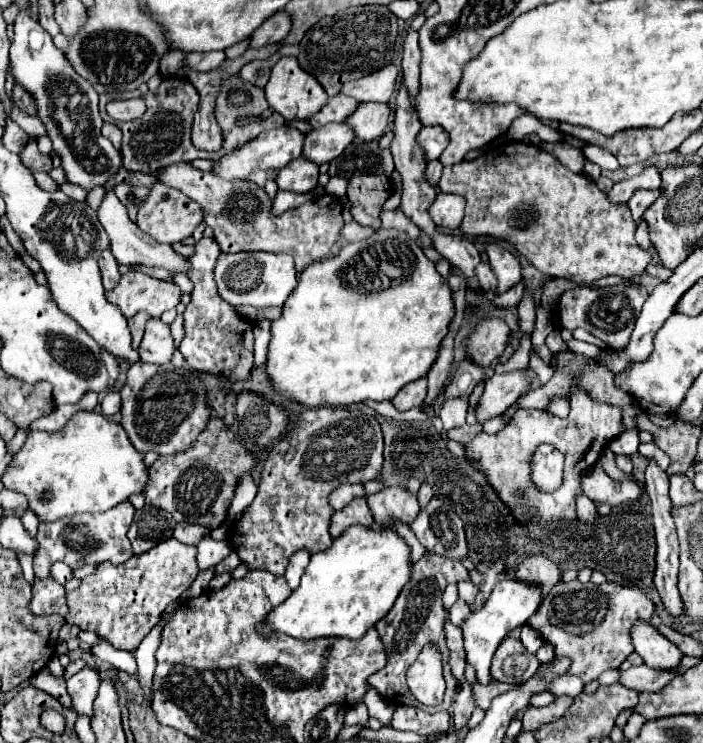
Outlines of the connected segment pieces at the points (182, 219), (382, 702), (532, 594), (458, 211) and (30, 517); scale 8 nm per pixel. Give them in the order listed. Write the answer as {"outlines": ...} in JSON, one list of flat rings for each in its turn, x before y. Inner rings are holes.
{"outlines":[[[157,182,149,188,147,198,139,198,133,192,127,194,127,202,133,204,137,208,137,226,149,234,155,242,161,244,175,244,181,242,183,238,191,236,195,226,203,220,203,212,197,206,197,202,193,202,191,198,187,198,185,194,181,194,181,190,173,190,171,186,165,186,163,182]],[[367,686,367,692,365,692,365,698,363,698,367,710,369,710,369,716,375,716,383,722,383,726,389,724,391,720,391,714,395,710,395,704,391,700,387,700,385,696,381,696,373,686]],[[507,578,507,580,501,580,493,588,485,606,479,610,473,610,471,616,461,624,467,662,471,662,475,666,481,684,493,682,489,668,491,668,491,658,493,658,499,642,507,636,507,632,525,624,529,620,529,616,533,616,537,612,539,604,541,604,541,590,537,590,537,586,533,586,531,582,519,582,515,578]],[[437,194,433,206,431,206,431,218,437,222,439,228,455,230,461,226,461,218,465,212,465,198,457,194]],[[27,510,22,515,21,520,29,534,31,534,33,538,36,538,38,525,40,523,39,518,31,510]]]}

